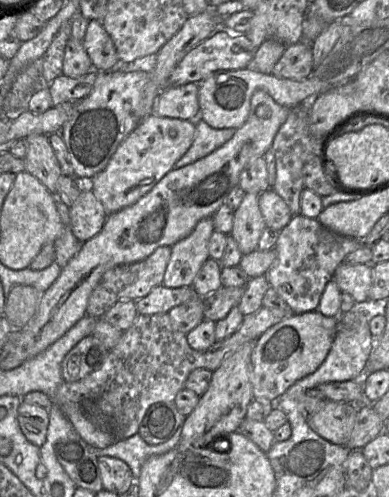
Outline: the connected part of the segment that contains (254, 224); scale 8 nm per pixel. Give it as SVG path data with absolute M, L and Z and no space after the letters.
M245 193L240 205L233 213L230 235L236 241L242 256L258 248L259 238L266 227L258 204L258 195Z

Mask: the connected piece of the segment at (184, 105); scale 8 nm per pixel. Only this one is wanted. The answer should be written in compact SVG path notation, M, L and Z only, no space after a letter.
M195 82L179 86L166 85L156 98L152 113L189 120L199 111L198 89L199 85Z

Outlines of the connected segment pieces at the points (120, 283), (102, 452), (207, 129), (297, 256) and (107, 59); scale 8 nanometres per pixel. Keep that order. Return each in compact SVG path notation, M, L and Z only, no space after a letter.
M160 246L143 260L118 264L108 269L89 296L86 315L97 319L102 318L117 301L136 301L146 296L154 287L162 284L170 254L170 246Z
M179 427L175 434L162 444L150 445L143 440L139 433L136 433L125 440L117 440L113 445L103 449L93 447L94 453L97 457L109 456L123 460L137 480L142 465L148 458L165 454L178 446L181 440L181 429Z
M201 119L195 125L195 135L191 146L175 163L174 168L182 168L207 156L230 140L235 130L234 128L215 129Z
M300 213L279 231L274 246L276 259L266 273L269 286L273 287L293 314L315 311L325 285L333 278L336 268L345 256L364 246L362 241L342 236L324 227L317 219Z
M88 20L87 29L82 40L83 47L87 52L90 61L93 65L93 69L98 71L108 71L116 69L119 64L124 64L118 61L117 52L111 37L98 20Z

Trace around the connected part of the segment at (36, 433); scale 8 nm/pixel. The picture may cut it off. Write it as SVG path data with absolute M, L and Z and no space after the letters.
M21 402L18 409L21 430L29 442L41 446L46 442L49 410L38 405Z

